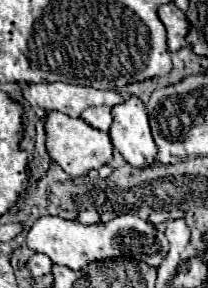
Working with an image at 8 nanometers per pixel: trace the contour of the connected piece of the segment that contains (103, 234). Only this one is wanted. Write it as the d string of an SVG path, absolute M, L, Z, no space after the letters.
M131 214L117 216L105 224L99 222L89 226L81 222L63 220L59 216L41 216L27 234L27 246L33 252L47 254L53 264L65 266L75 272L85 268L89 262L119 258L119 256L135 258L157 268L169 250L169 242L161 230L157 230L151 222L145 222L139 216L131 216Z

